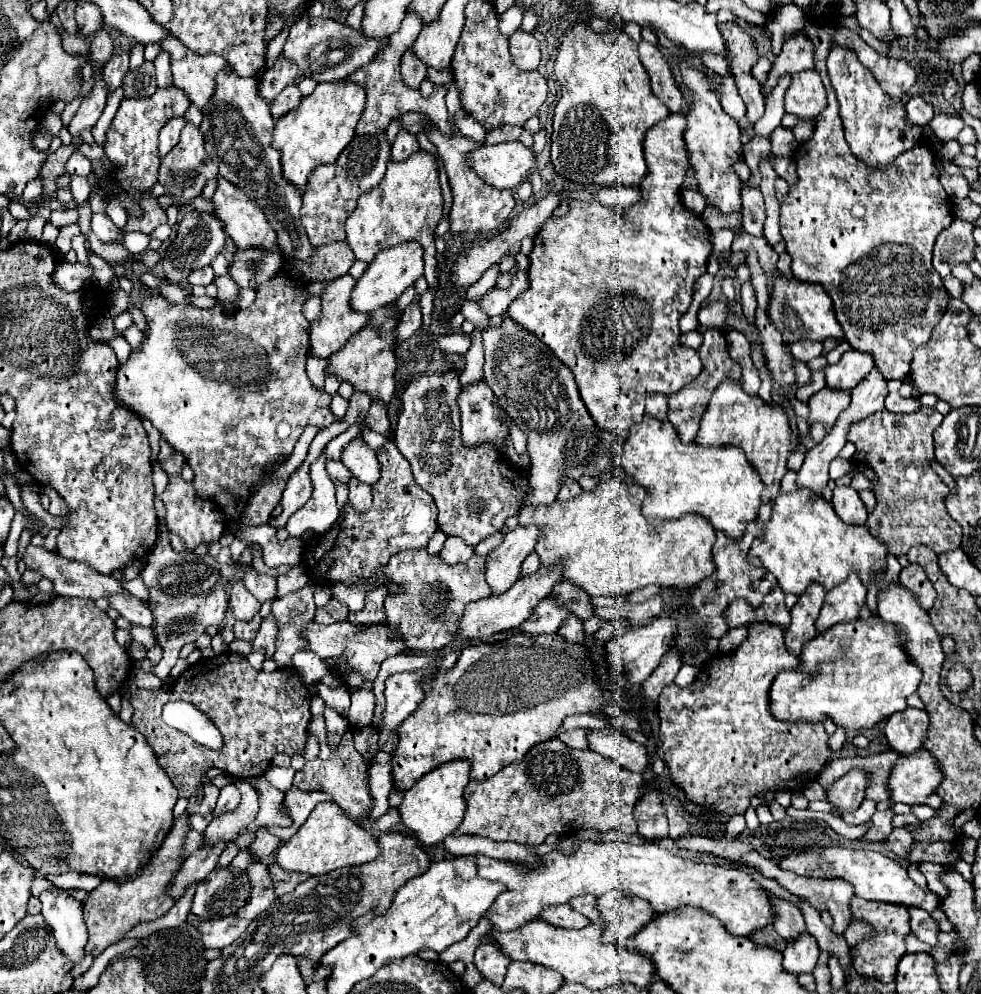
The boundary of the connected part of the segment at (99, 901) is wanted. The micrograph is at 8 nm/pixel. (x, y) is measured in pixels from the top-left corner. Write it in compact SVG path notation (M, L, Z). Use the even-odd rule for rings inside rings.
M183 814L181 818L175 820L175 824L171 826L167 838L163 840L159 852L155 852L155 856L151 856L151 864L147 864L147 868L143 868L143 872L135 880L127 880L127 882L103 880L93 892L89 892L89 896L83 902L85 904L83 918L85 918L87 930L89 930L89 942L85 948L87 954L99 956L107 946L123 940L127 936L127 932L133 930L137 924L153 922L155 918L167 914L167 910L175 904L165 894L165 888L169 886L169 882L175 878L175 872L183 864L181 844L189 832L187 818L189 818L189 814Z

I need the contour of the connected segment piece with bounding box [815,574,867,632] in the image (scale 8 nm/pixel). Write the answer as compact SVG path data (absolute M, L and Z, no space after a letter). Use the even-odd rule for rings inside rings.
M851 574L843 584L829 590L825 594L825 604L821 608L821 614L815 622L817 632L827 632L827 628L839 622L855 620L859 616L861 606L865 604L865 594L867 590L863 588L857 574Z

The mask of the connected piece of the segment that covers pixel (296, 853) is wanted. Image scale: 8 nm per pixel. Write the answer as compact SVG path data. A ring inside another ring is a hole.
M321 802L313 808L305 824L287 842L281 844L281 848L275 854L275 862L287 872L321 876L335 868L367 864L375 860L379 854L381 848L377 846L377 838L373 838L367 830L363 830L349 818L345 818L343 810L335 802Z

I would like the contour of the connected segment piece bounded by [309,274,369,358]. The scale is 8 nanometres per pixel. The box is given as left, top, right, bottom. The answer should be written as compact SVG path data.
M345 274L333 282L327 284L325 292L321 294L321 318L317 322L313 322L309 326L309 356L313 358L329 358L333 352L337 352L339 348L343 348L343 344L363 328L365 320L369 318L369 314L361 314L351 310L349 306L349 298L351 298L351 290L355 286L355 280Z

